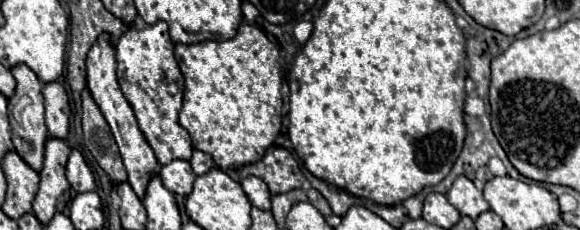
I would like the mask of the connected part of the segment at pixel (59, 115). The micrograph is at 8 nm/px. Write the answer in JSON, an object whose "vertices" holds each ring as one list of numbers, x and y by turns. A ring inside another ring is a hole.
{"vertices":[[47,83,43,85,45,97,45,119,49,135,55,139,65,139,69,133,69,97,63,85]]}

